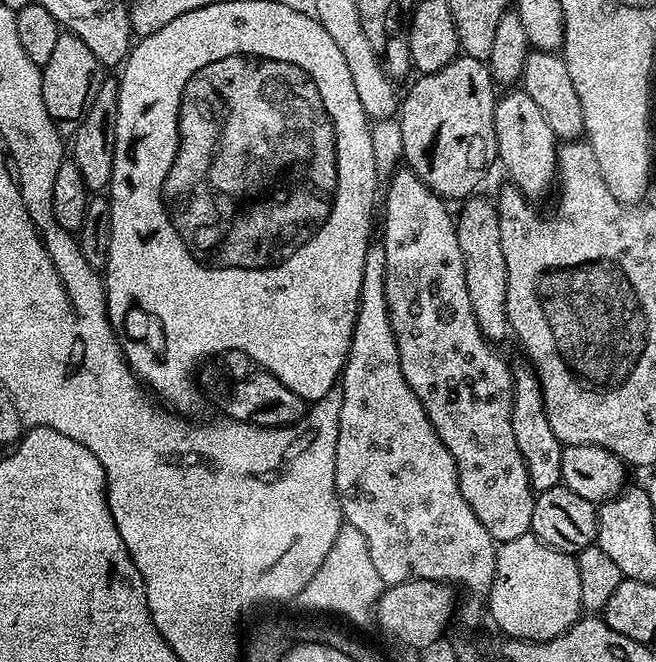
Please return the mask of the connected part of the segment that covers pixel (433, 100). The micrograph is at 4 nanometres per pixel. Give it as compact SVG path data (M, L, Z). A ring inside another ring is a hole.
M463 54L442 70L415 77L412 89L398 104L402 130L403 163L435 196L445 201L463 201L484 180L488 163L496 156L494 110L498 88L487 63Z

